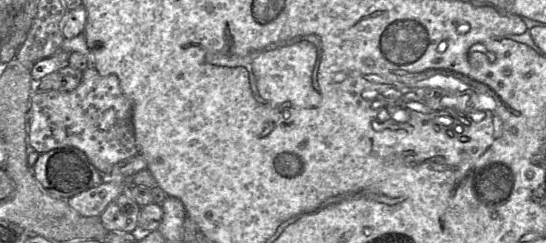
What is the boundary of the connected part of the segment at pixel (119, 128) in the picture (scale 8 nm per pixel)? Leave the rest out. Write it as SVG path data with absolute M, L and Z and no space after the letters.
M89 66L74 90L34 90L28 111L28 143L39 154L56 148L75 147L85 153L98 171L108 176L116 163L138 154L132 112L132 103L123 93L118 77L114 74L102 76L94 66Z

